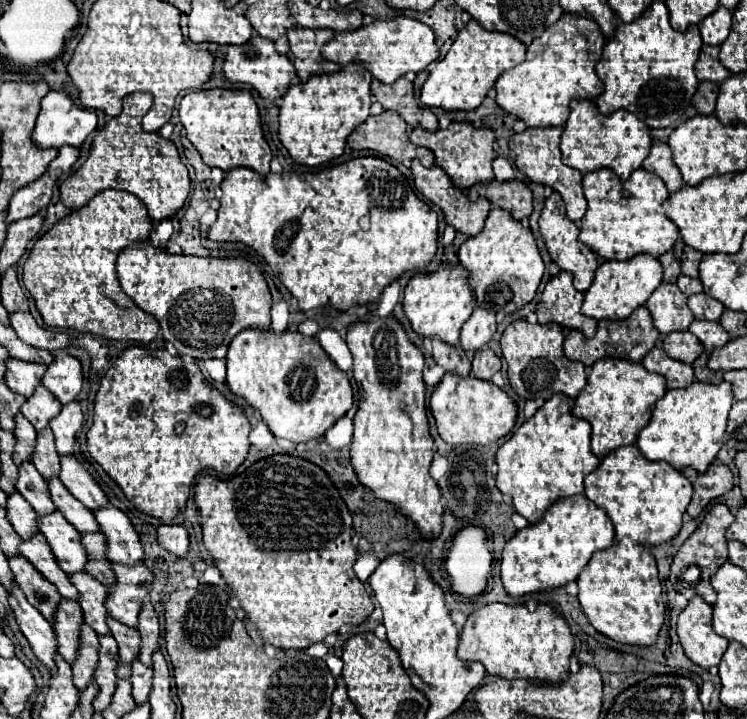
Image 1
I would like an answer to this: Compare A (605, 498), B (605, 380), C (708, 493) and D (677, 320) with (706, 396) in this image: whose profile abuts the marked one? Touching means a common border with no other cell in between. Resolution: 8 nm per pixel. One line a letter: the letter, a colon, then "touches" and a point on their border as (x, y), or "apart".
A: touches (656, 460)
B: touches (650, 416)
C: touches (696, 469)
D: apart

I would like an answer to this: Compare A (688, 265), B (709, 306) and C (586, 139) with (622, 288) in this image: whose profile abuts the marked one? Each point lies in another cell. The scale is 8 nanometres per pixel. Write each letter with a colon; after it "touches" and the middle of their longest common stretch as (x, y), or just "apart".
A: apart
B: apart
C: apart

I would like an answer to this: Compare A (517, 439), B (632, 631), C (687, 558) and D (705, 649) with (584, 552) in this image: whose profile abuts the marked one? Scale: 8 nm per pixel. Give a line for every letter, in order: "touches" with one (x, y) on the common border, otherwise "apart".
A: touches (554, 502)
B: touches (592, 556)
C: apart
D: apart

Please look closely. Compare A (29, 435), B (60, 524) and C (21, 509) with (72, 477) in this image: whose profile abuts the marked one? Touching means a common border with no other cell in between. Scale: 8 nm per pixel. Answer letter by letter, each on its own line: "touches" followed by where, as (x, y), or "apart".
A: apart
B: apart
C: apart

